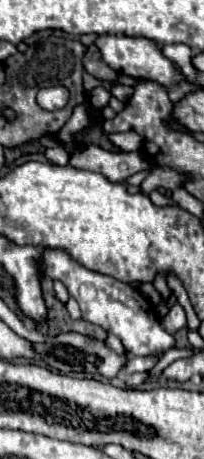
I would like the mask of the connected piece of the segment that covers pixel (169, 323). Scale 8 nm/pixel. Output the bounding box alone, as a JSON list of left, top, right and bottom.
[161,303,187,333]

